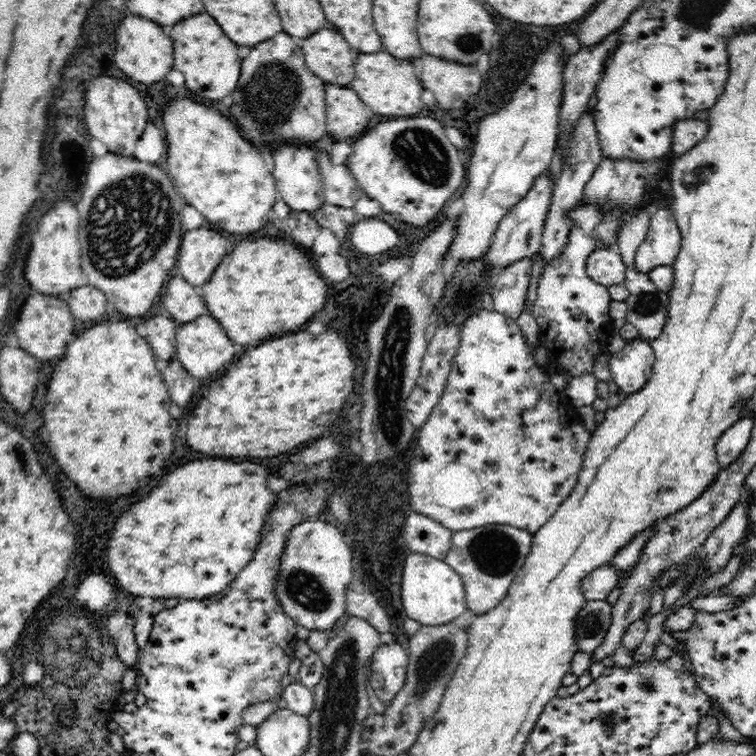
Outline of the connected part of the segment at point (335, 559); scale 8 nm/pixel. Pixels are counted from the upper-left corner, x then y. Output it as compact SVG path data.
M310 518L295 524L286 535L278 559L274 599L294 623L309 630L331 630L345 618L347 586L352 579L352 551L344 544L344 534L334 525L318 518Z

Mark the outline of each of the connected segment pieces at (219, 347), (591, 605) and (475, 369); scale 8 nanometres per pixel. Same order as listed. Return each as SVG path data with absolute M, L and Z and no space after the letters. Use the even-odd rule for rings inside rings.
M210 312L198 315L190 322L178 324L176 340L175 356L182 361L184 368L196 378L214 376L218 370L222 370L224 364L228 364L236 356L236 344L230 340L222 323L214 318Z
M607 600L586 601L574 622L574 637L581 652L591 654L606 637L614 605Z
M484 309L480 314L470 316L464 322L459 339L460 346L452 359L444 392L438 404L433 408L432 414L418 430L416 448L414 448L415 455L409 462L409 471L407 472L406 484L408 496L410 496L410 510L435 520L452 533L486 525L512 525L534 534L554 516L558 507L574 490L583 465L583 456L591 438L590 430L582 423L575 407L563 391L555 388L548 381L548 372L536 365L532 349L524 343L516 319L512 319L504 313Z

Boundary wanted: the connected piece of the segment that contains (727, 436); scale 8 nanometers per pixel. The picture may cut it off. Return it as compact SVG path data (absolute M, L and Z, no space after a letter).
M754 416L741 418L740 421L730 426L716 442L716 457L722 469L734 464L744 454L746 446L750 444Z

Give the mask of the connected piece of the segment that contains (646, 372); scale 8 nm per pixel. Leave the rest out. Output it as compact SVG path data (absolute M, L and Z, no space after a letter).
M638 338L612 354L608 366L615 385L624 396L644 388L653 374L654 363L655 354L649 340Z

